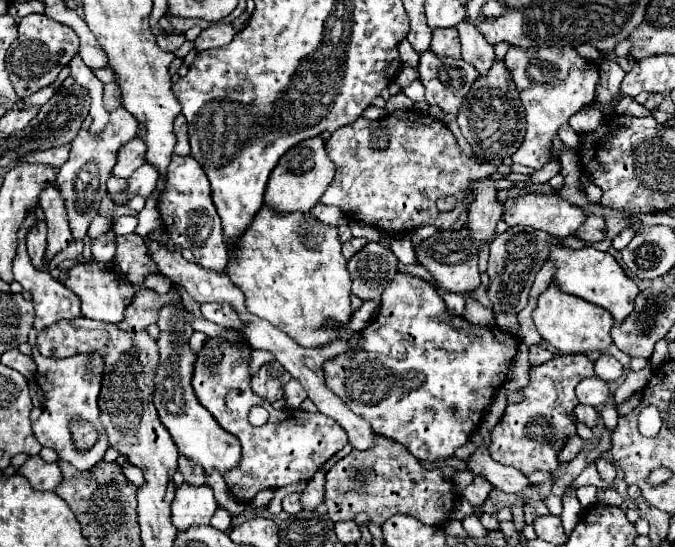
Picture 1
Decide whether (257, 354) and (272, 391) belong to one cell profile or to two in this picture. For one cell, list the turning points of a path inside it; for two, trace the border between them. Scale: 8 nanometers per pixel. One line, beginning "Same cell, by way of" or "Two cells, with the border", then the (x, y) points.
Two cells, with the border (252, 377), (263, 365), (275, 360)

